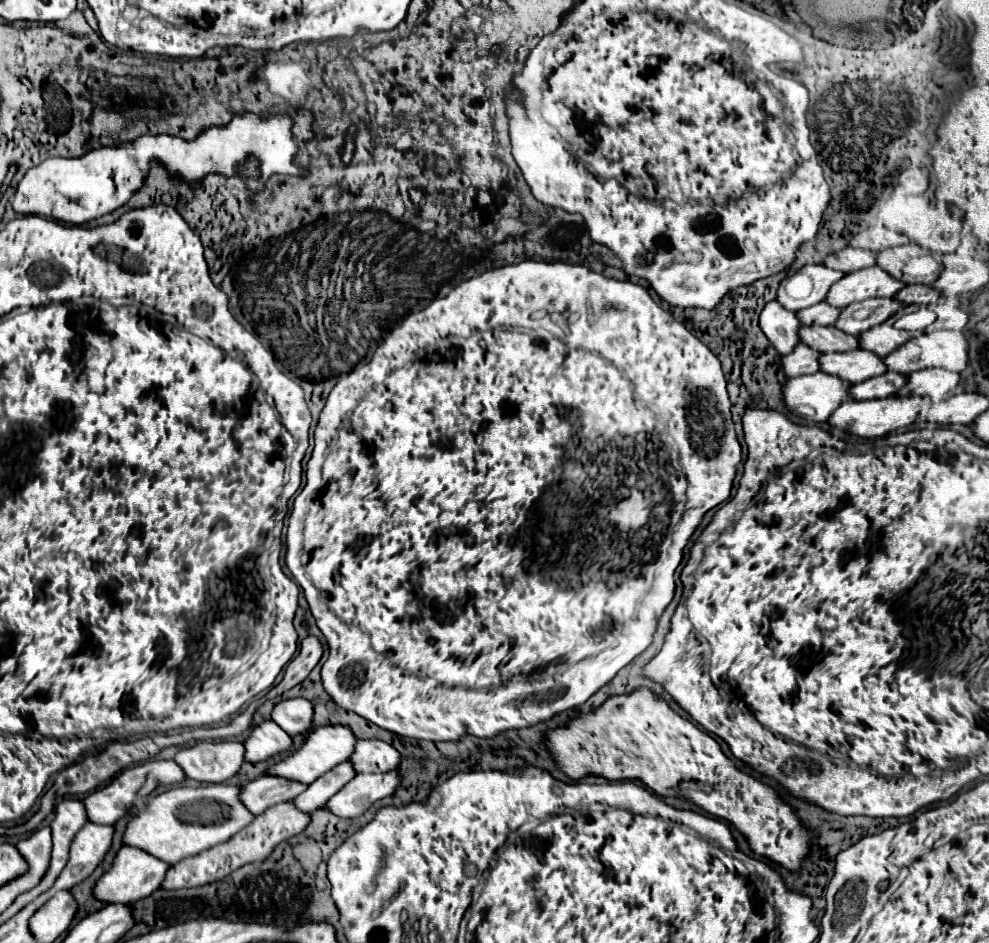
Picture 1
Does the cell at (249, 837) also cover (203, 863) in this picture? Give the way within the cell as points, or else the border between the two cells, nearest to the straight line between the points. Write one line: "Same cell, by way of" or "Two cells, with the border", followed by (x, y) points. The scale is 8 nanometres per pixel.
Same cell, by way of (226, 848)

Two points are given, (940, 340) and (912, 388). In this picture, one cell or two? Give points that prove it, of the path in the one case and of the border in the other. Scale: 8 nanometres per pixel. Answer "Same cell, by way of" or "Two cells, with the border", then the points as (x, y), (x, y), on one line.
Two cells, with the border (909, 375), (912, 374), (912, 372), (922, 371), (924, 368), (943, 368), (944, 370), (950, 372), (956, 372)

